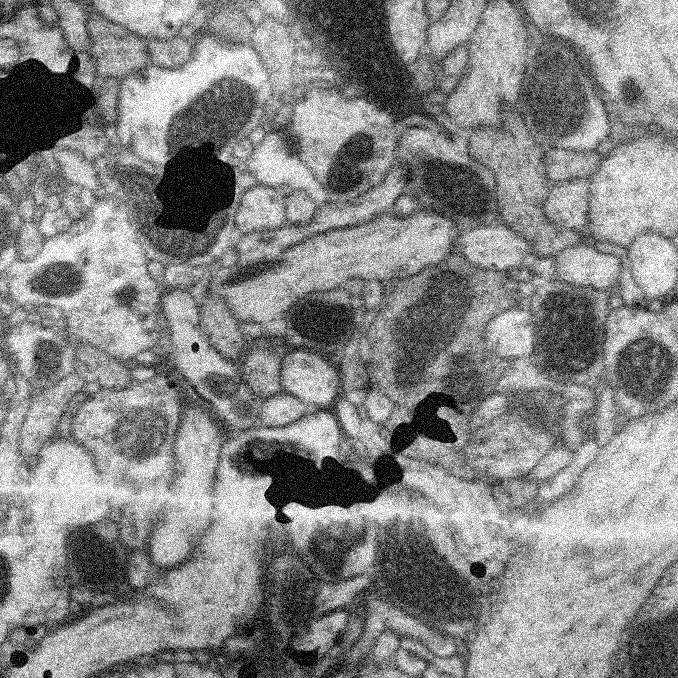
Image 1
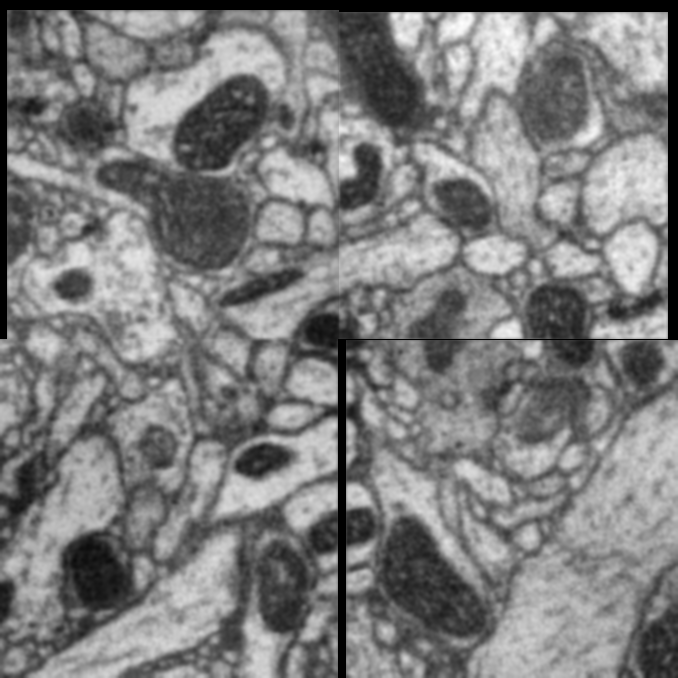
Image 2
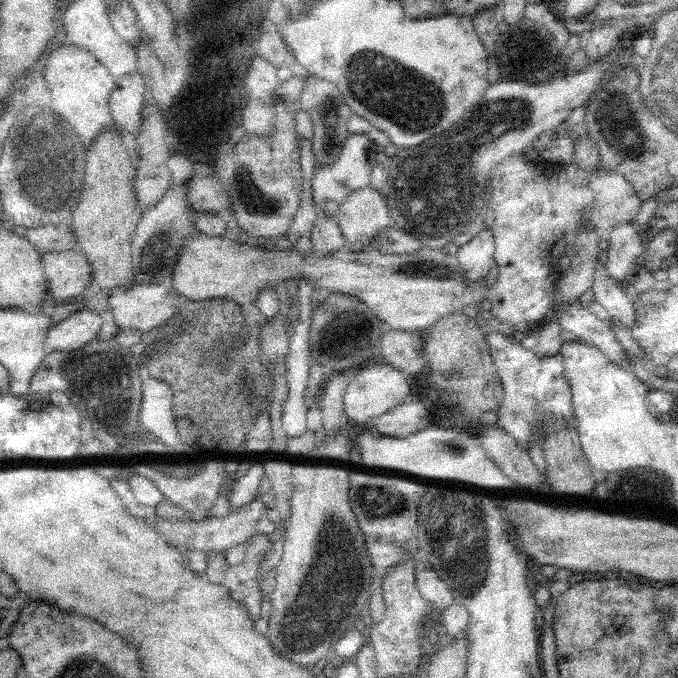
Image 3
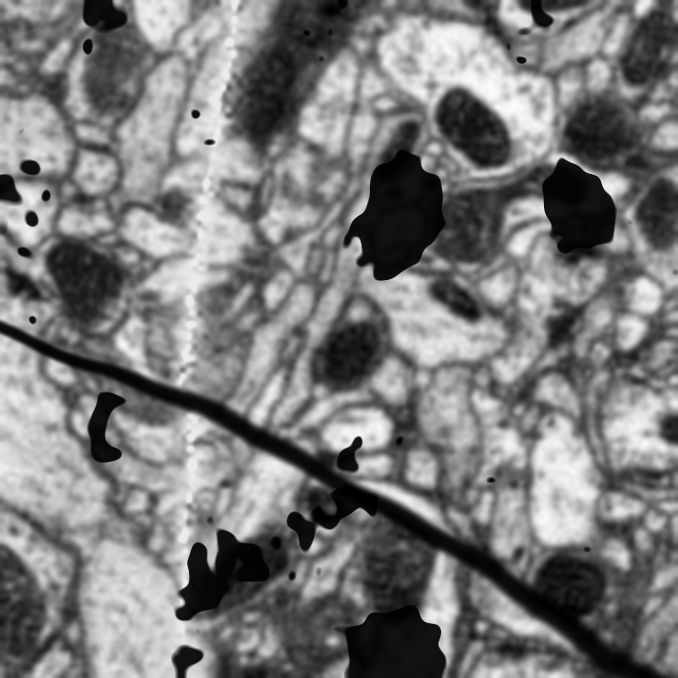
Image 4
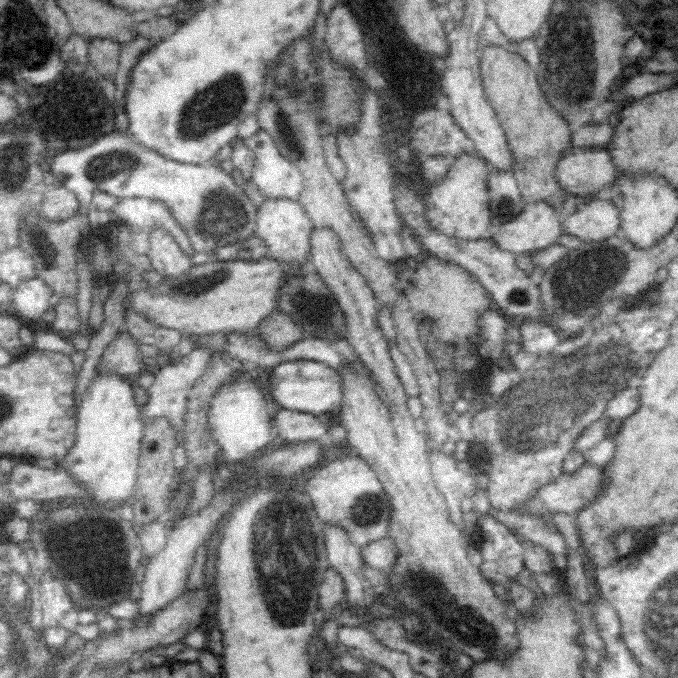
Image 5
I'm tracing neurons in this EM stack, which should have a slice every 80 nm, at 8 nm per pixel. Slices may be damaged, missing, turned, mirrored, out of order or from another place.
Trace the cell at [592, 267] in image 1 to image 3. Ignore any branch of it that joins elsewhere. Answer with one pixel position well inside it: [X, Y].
[79, 328]

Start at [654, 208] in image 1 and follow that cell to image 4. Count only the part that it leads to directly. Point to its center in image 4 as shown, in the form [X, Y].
[12, 136]

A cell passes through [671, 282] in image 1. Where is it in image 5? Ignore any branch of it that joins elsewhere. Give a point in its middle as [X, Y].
[649, 207]

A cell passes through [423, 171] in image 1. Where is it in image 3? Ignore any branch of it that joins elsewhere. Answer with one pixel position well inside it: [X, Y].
[158, 233]

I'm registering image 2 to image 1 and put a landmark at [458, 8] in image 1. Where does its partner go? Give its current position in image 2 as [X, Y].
[456, 18]

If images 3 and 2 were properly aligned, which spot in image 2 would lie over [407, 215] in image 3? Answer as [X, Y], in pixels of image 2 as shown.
[239, 237]

